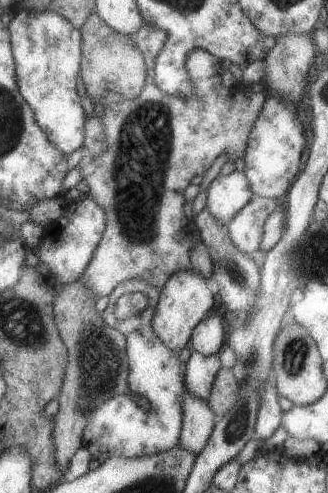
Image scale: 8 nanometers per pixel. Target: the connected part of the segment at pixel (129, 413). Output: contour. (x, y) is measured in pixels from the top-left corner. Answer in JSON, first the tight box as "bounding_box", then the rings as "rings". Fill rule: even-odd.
{"bounding_box":[83,278,185,464],"rings":[[[140,278],[125,280],[110,291],[108,304],[100,313],[107,327],[116,329],[125,336],[128,357],[128,391],[114,395],[107,402],[97,404],[84,429],[83,447],[100,464],[110,457],[153,456],[159,452],[166,452],[179,443],[185,364],[179,359],[178,351],[169,349],[153,331],[152,317],[159,294],[160,292],[145,280],[141,281]],[[133,292],[145,295],[148,304],[137,315],[117,319],[114,314],[116,299]]]}

